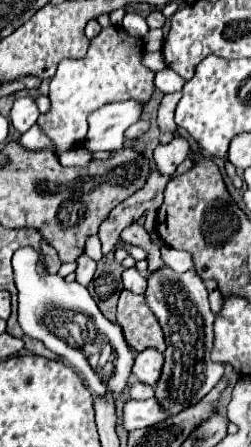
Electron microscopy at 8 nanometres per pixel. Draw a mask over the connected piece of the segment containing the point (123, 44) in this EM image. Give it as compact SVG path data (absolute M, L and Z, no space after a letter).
M109 26L103 28L89 46L89 52L81 60L61 60L55 76L49 84L49 112L41 114L37 126L45 132L45 136L53 142L53 152L61 154L77 148L85 140L85 120L87 116L103 104L119 102L119 100L139 100L147 102L153 94L153 76L149 68L141 64L143 56L143 40L131 38L123 28Z

